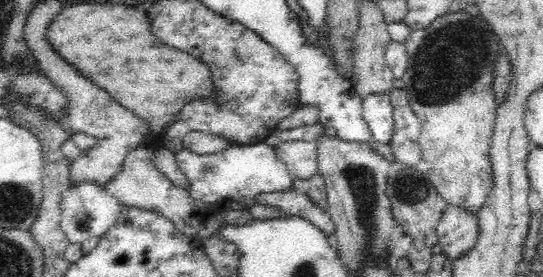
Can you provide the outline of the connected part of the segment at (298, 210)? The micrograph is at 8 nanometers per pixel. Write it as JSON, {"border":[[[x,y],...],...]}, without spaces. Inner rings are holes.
{"border":[[[293,187],[274,193],[260,193],[254,197],[254,203],[278,207],[286,216],[306,218],[326,235],[331,235],[335,231],[334,223],[327,211],[318,207],[305,192],[296,191]]]}

